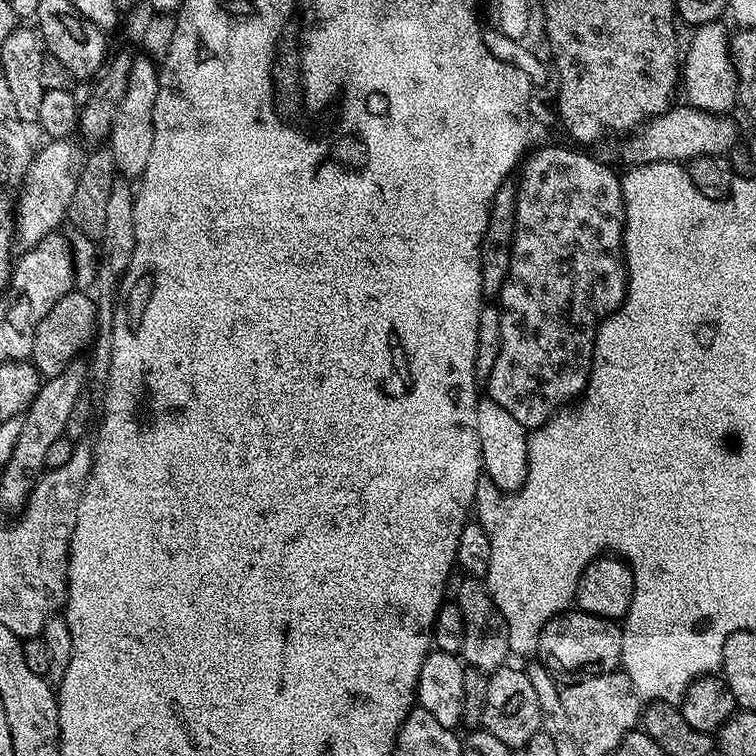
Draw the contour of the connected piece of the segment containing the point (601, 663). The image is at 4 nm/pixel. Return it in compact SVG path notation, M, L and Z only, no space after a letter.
M569 610L562 612L540 631L539 655L549 669L561 668L572 674L595 674L614 672L621 667L620 659L624 653L624 634L621 625L589 612Z

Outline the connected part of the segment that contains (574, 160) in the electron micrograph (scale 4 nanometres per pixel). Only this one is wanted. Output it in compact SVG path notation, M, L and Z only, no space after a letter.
M576 148L538 149L523 161L519 169L520 184L515 185L516 229L512 257L508 277L498 297L501 349L486 381L486 396L514 414L526 430L541 428L557 410L575 401L587 389L596 330L605 318L620 311L628 295L628 269L622 255L624 199L620 176L612 173L602 161Z

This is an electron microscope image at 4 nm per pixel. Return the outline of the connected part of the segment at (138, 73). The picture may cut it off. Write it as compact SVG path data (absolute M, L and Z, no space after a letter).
M147 55L135 57L130 66L129 82L126 84L126 94L118 106L117 116L113 118L110 127L112 141L110 147L117 169L132 178L138 178L146 170L146 162L150 159L150 146L154 138L154 117L156 117L156 99L160 74L157 61Z

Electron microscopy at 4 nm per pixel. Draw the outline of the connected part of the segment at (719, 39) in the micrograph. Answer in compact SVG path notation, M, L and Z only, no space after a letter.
M713 22L701 24L695 29L692 41L688 44L688 53L682 56L682 92L688 95L687 103L694 108L701 108L704 112L717 114L731 113L731 108L737 107L736 99L736 64L732 61L732 46L730 32L723 28L723 23Z

